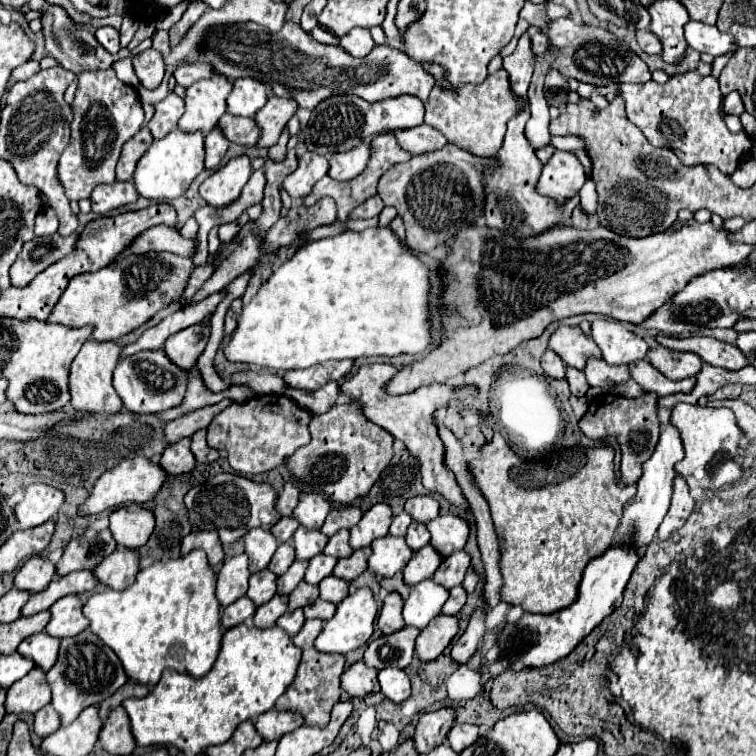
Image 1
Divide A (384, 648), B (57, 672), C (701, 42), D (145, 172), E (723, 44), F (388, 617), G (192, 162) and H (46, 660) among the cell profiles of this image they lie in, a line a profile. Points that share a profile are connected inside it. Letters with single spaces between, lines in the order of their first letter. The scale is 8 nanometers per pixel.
A
B
C E
D G
F
H

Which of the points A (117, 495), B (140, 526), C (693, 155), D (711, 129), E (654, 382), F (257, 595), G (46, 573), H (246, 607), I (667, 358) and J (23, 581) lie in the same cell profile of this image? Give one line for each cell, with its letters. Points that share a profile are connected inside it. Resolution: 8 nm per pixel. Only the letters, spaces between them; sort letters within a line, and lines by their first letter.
A
B
C D
E
F
G J
H
I

